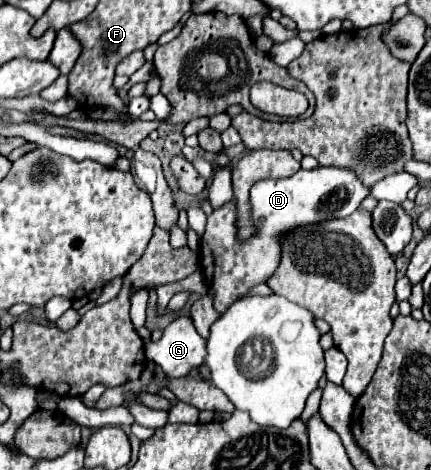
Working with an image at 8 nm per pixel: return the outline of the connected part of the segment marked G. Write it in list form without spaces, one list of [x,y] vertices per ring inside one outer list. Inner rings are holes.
[[[186,315],[176,317],[162,331],[156,343],[146,345],[146,357],[160,365],[168,377],[184,377],[190,369],[200,367],[206,355],[206,339],[196,331],[194,321]]]

